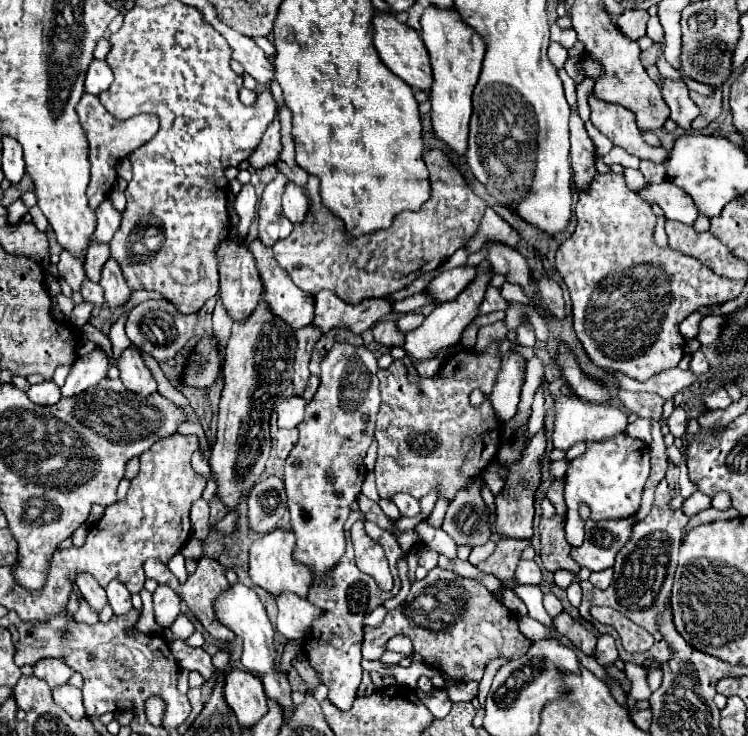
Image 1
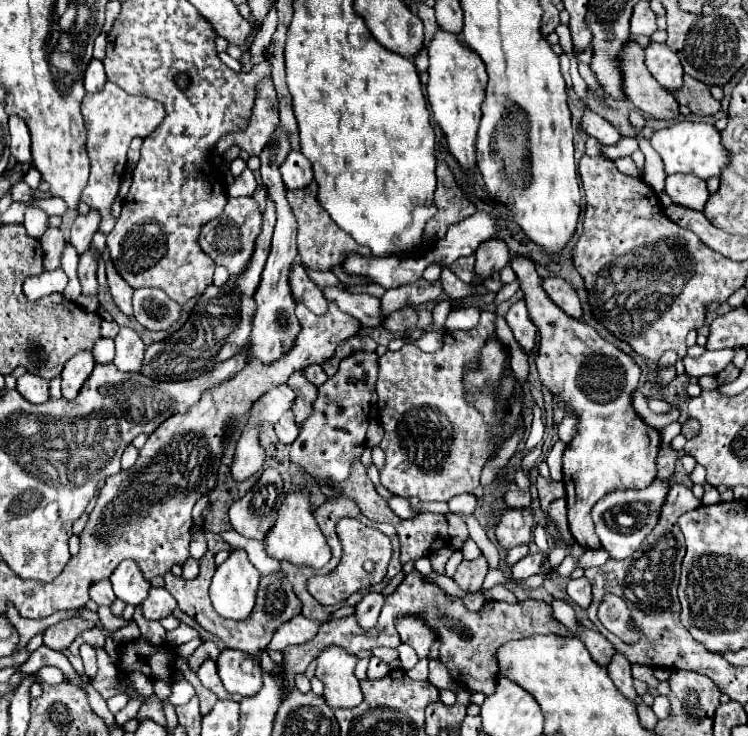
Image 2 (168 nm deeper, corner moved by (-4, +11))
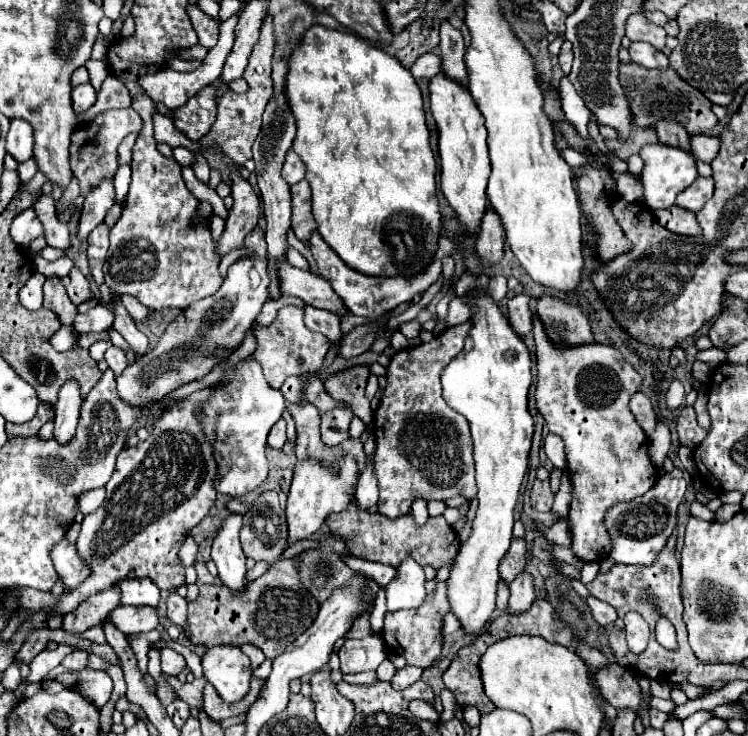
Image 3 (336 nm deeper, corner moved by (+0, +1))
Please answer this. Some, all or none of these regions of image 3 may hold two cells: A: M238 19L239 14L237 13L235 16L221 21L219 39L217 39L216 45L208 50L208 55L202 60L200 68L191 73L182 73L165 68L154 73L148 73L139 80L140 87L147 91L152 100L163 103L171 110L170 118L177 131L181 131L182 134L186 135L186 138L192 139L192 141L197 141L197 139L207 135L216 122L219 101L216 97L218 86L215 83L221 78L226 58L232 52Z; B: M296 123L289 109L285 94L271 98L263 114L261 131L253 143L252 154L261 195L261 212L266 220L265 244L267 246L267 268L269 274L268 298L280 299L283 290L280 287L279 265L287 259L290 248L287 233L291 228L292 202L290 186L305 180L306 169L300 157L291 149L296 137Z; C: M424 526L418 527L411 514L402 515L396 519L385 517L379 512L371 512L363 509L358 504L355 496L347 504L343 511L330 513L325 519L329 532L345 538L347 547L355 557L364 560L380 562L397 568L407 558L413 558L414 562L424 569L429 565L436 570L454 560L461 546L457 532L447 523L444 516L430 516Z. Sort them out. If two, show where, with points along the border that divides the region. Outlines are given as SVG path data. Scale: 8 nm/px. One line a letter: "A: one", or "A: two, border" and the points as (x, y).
A: two, border (214, 84), (205, 84), (186, 102), (171, 110)
B: two, border (290, 148), (285, 155), (280, 171), (281, 177), (289, 186)
C: one

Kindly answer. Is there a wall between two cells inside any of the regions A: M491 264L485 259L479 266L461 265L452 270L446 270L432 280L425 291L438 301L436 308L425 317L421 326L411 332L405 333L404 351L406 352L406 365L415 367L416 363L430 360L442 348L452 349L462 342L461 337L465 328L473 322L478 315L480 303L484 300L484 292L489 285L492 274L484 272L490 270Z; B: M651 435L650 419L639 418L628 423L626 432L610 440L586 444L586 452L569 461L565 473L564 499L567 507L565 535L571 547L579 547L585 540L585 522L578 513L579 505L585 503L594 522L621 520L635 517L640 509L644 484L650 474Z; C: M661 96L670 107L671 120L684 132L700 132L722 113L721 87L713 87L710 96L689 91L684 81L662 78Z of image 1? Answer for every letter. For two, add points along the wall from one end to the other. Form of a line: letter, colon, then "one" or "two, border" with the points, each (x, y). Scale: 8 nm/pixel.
A: two, border (477, 267), (478, 274), (462, 291), (452, 299), (438, 302)
B: two, border (624, 433), (636, 438), (648, 445)
C: two, border (689, 91), (689, 97), (699, 109), (699, 113), (691, 122), (690, 128), (692, 131)

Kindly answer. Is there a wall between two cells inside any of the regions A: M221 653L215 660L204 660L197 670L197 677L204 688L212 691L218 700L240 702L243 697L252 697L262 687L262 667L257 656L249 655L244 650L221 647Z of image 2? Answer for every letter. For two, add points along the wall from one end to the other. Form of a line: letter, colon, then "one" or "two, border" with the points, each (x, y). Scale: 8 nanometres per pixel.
A: two, border (215, 660), (216, 672), (220, 682), (230, 693), (236, 693), (242, 697)

